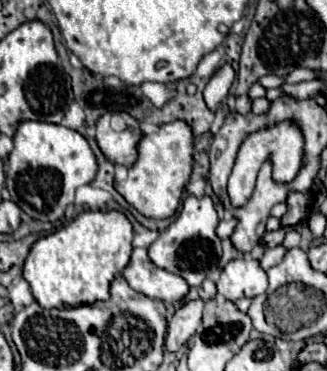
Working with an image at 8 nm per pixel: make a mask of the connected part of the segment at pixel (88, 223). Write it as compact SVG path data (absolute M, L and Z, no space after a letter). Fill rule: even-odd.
M82 212L72 224L40 238L24 264L34 300L42 308L64 308L94 304L110 298L110 284L130 262L134 230L130 220L118 212Z

